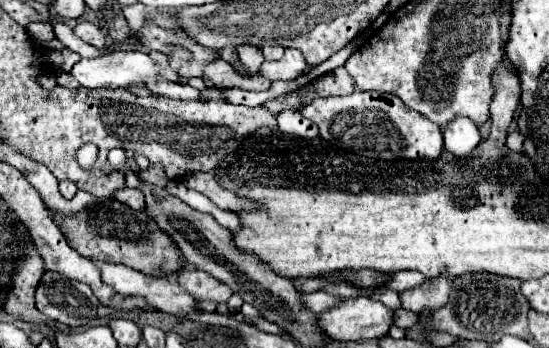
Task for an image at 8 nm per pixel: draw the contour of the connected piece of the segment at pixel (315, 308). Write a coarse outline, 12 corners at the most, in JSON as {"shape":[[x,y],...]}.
{"shape":[[301,292],[301,304],[321,314],[335,306],[339,298],[327,292]]}

